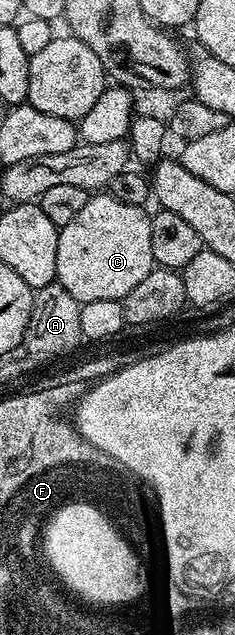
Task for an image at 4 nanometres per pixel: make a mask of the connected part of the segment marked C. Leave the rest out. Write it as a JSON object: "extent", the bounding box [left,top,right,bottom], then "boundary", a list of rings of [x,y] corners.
{"extent":[55,191,153,305],"boundary":[[[108,191],[98,192],[90,196],[87,207],[71,219],[71,223],[60,226],[59,251],[55,255],[57,268],[56,284],[75,295],[75,299],[82,305],[95,303],[99,299],[111,299],[124,302],[125,297],[135,286],[143,283],[153,268],[153,252],[151,251],[151,216],[142,206],[131,203],[119,203]]]}

